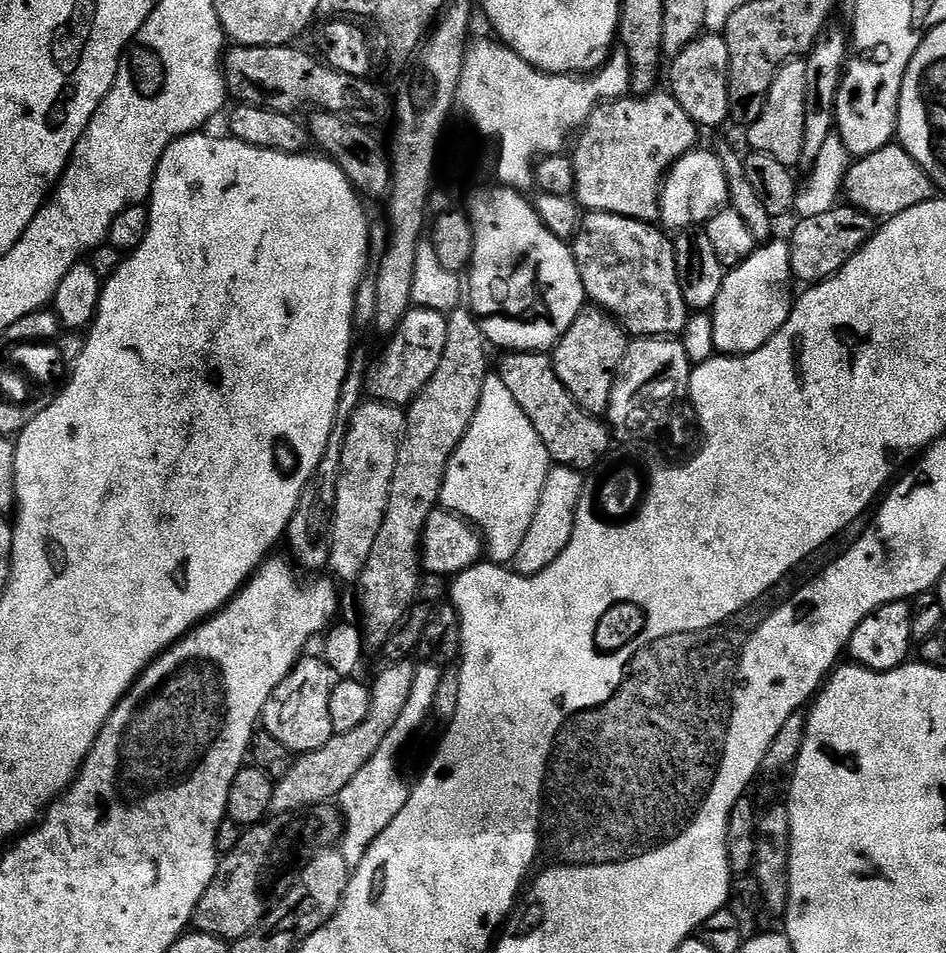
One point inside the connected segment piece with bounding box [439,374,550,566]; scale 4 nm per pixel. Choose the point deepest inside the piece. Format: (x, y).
(494, 478)

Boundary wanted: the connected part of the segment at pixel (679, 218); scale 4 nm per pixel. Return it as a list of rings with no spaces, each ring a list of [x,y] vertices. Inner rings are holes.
[[[693,150],[668,169],[660,190],[659,223],[665,229],[691,230],[708,223],[716,212],[728,204],[728,183],[720,157],[714,151]]]

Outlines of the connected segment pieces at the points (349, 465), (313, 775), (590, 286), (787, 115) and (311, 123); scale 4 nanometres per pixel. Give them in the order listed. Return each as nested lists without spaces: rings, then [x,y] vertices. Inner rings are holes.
[[[374,399],[361,402],[350,418],[346,438],[342,442],[338,498],[328,555],[328,568],[337,581],[359,581],[362,570],[366,570],[366,562],[370,562],[370,550],[374,550],[374,538],[378,538],[378,530],[382,530],[386,514],[405,419],[403,407]]]
[[[411,659],[397,660],[384,667],[388,668],[382,669],[377,674],[376,681],[371,681],[370,684],[372,697],[370,698],[370,714],[366,714],[366,722],[362,722],[362,726],[356,726],[354,730],[341,736],[333,734],[330,742],[326,742],[326,746],[322,746],[322,750],[303,753],[290,770],[290,774],[286,774],[286,778],[275,781],[272,789],[273,813],[298,812],[301,808],[313,808],[315,804],[335,801],[343,788],[350,782],[350,778],[354,778],[354,774],[358,774],[358,770],[362,770],[362,766],[366,766],[366,762],[370,762],[370,758],[374,758],[378,746],[382,746],[382,738],[386,738],[386,734],[390,734],[394,722],[398,722],[398,717],[406,707],[406,702],[410,699],[410,690],[414,690],[414,678],[416,677],[416,664]]]
[[[588,212],[581,219],[580,226],[570,244],[572,257],[578,266],[578,274],[582,278],[585,297],[595,307],[602,308],[613,316],[632,338],[679,337],[690,317],[688,303],[682,298],[682,286],[678,286],[676,245],[671,239],[667,240],[663,234],[665,235],[652,222],[631,220],[609,212]]]
[[[803,59],[786,60],[776,71],[762,114],[758,114],[753,124],[747,125],[746,132],[747,147],[751,151],[770,154],[789,166],[799,165],[806,138],[806,66]]]
[[[316,110],[313,113],[313,116],[306,120],[306,127],[314,144],[316,140],[317,146],[320,147],[317,149],[340,167],[361,197],[369,201],[383,201],[392,185],[392,165],[385,145],[383,148],[376,141],[376,136],[372,133],[375,131],[339,112]]]

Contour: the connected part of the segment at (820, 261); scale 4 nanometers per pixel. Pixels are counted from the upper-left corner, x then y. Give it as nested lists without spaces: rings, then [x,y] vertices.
[[[834,206],[826,210],[826,214],[814,214],[797,219],[796,229],[790,239],[790,262],[792,275],[797,281],[805,280],[805,285],[811,286],[822,280],[829,280],[854,258],[858,250],[874,235],[878,224],[865,212],[860,212],[851,206]]]

